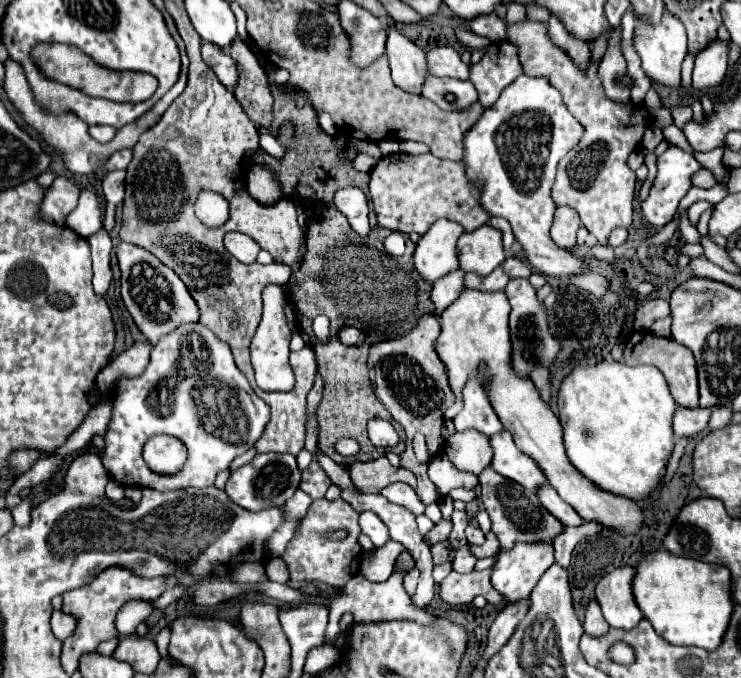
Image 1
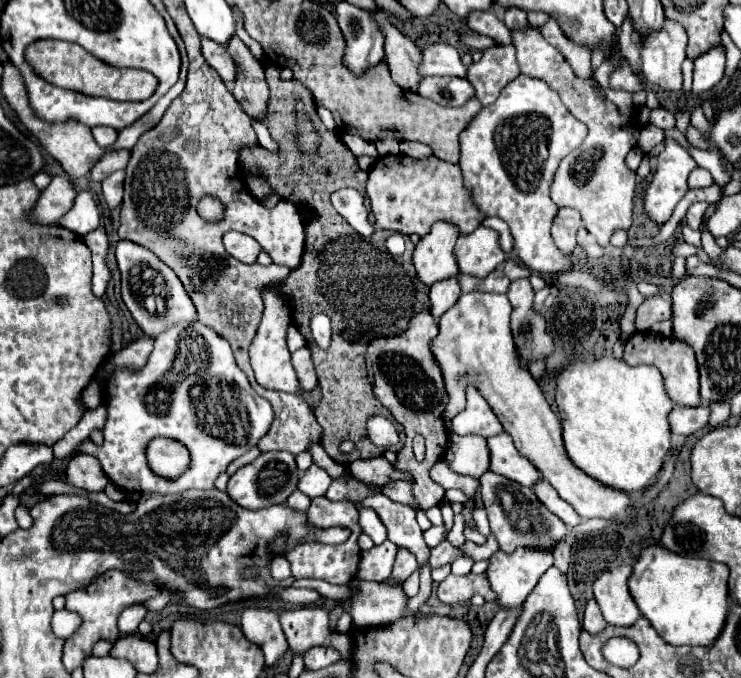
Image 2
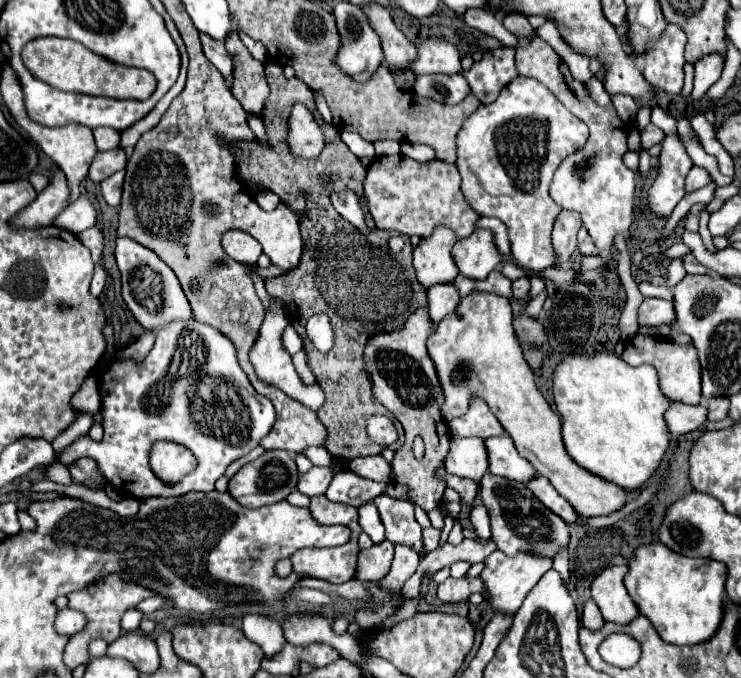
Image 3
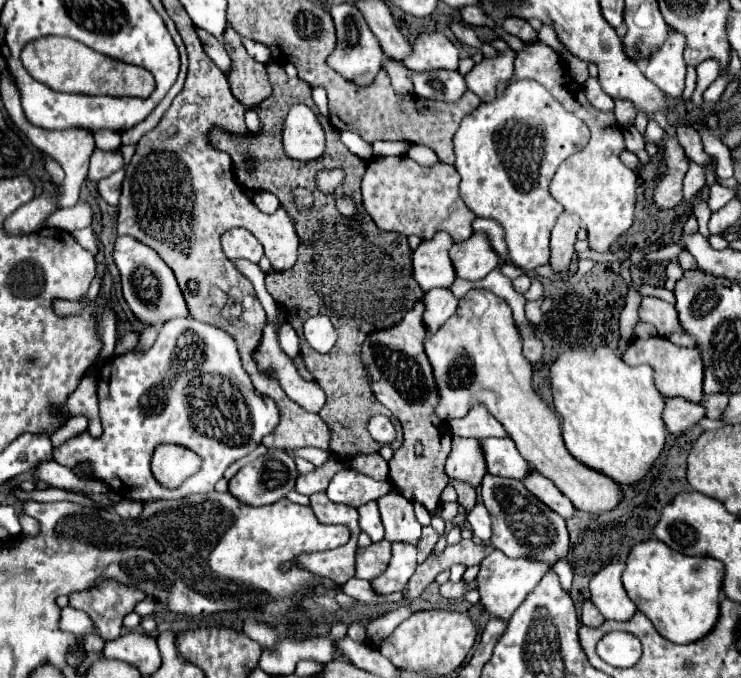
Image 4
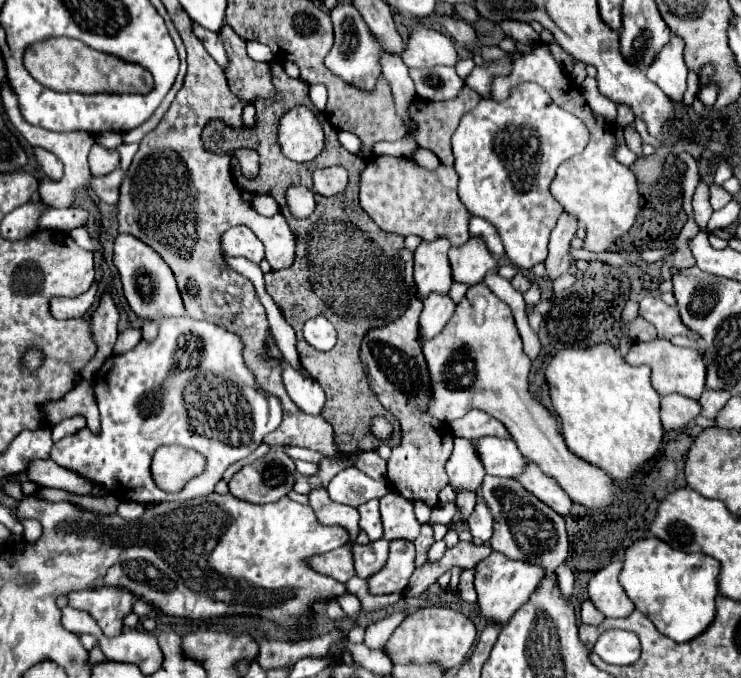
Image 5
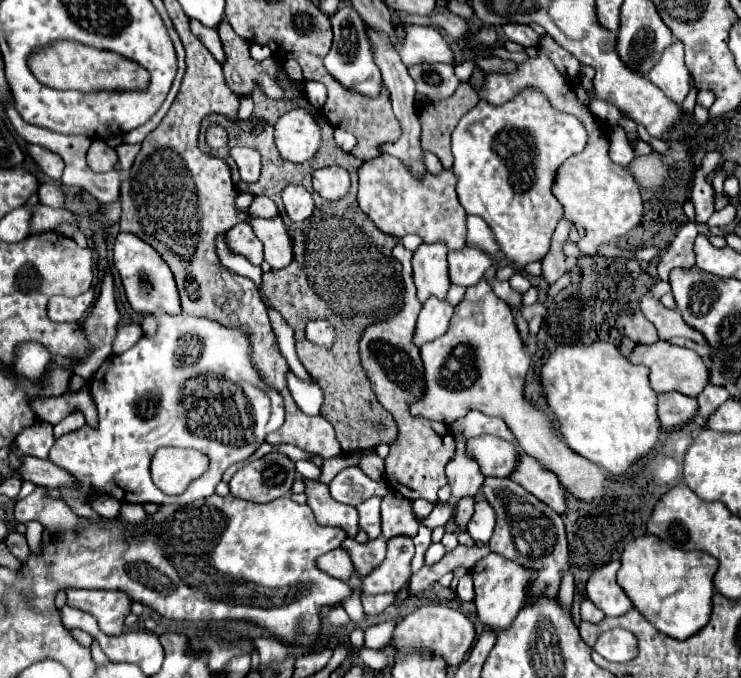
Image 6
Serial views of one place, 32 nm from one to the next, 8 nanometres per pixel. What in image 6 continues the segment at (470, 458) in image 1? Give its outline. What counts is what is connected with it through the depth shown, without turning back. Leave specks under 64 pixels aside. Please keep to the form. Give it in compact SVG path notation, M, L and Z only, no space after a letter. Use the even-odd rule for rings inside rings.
M456 442L456 446L458 446L456 456L446 466L446 474L450 480L450 488L452 488L452 496L446 502L450 508L456 508L456 504L462 498L474 496L484 482L484 476L482 476L478 464L466 456L464 442Z

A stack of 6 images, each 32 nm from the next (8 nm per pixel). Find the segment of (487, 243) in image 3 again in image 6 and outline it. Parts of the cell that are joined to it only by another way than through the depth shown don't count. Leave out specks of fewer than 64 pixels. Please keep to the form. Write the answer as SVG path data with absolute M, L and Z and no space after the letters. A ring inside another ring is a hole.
M462 248L458 252L448 252L450 282L456 286L474 286L490 266L492 258L482 250Z

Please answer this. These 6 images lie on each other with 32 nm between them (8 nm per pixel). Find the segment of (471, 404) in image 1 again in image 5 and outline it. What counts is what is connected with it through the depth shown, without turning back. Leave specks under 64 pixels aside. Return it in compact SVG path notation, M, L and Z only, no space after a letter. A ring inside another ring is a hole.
M470 410L464 418L450 422L452 430L460 438L480 438L486 434L496 434L498 438L510 438L510 432L500 424L500 420L488 416L482 410Z

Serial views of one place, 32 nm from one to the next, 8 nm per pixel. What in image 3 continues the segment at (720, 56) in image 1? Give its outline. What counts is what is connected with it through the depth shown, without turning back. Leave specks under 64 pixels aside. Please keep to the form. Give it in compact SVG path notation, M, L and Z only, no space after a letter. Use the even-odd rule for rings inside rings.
M718 54L706 56L694 64L694 90L692 90L692 100L700 102L706 90L720 78L724 68L724 60Z

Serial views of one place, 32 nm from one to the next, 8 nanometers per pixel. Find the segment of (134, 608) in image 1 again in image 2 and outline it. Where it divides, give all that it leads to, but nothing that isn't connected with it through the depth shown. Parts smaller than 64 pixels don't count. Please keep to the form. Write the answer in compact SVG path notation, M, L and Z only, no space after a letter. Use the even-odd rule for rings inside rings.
M140 604L128 606L120 614L120 618L118 618L118 628L120 628L121 634L135 633L138 630L139 624L142 622L142 618L144 618L144 614L146 614L146 610Z

